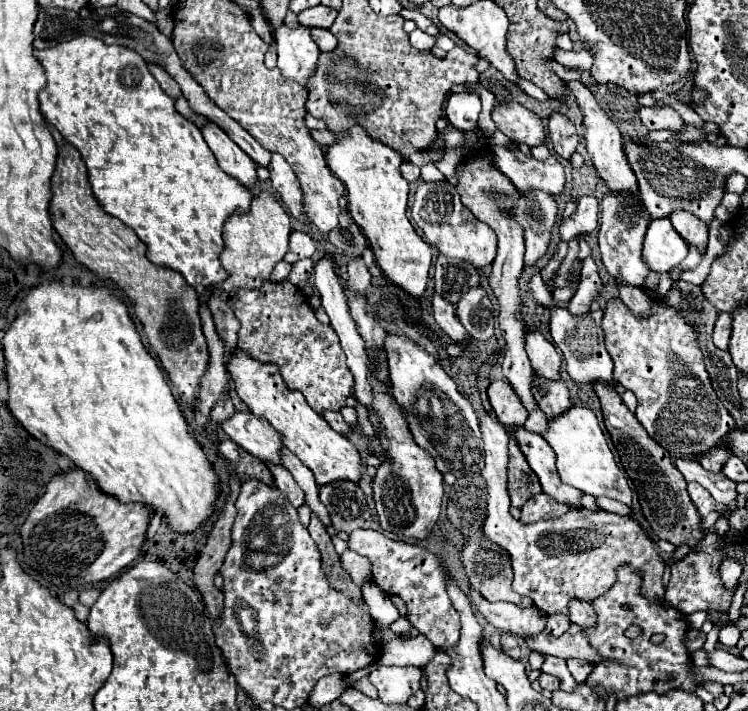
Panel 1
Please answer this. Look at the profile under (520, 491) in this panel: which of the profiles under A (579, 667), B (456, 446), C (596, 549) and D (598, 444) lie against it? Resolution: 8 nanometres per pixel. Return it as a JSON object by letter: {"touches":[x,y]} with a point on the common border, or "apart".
{"A":"apart","B":"apart","C":{"touches":[506,469]},"D":"apart"}

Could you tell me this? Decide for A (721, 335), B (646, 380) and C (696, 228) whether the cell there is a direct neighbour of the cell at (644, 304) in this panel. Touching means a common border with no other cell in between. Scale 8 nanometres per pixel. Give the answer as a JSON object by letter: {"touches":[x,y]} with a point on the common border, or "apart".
{"A":"apart","B":{"touches":[633,311]},"C":"apart"}

